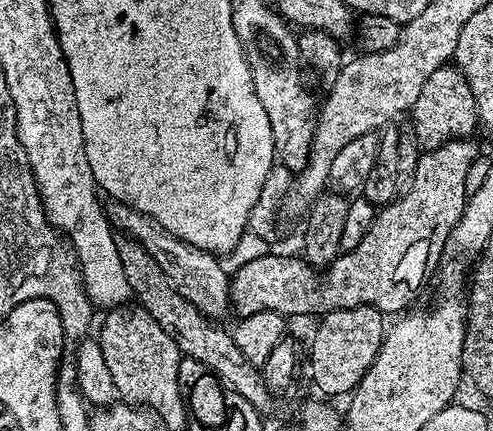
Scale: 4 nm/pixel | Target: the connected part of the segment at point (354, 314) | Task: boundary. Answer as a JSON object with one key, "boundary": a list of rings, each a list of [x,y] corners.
{"boundary":[[[355,306],[324,313],[318,320],[321,321],[313,332],[313,345],[309,348],[309,368],[313,371],[313,384],[322,392],[322,397],[344,397],[357,387],[363,374],[379,354],[387,331],[386,317],[371,306]]]}

